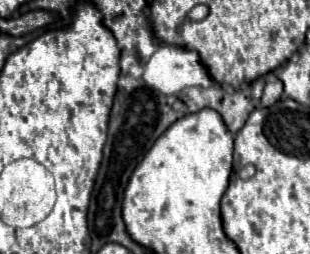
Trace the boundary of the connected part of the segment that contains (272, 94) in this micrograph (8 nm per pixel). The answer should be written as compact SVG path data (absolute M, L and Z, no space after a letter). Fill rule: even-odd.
M273 73L267 77L267 83L265 83L265 89L263 89L263 97L261 97L261 107L271 107L283 93L283 85L281 85L281 79L275 77Z

